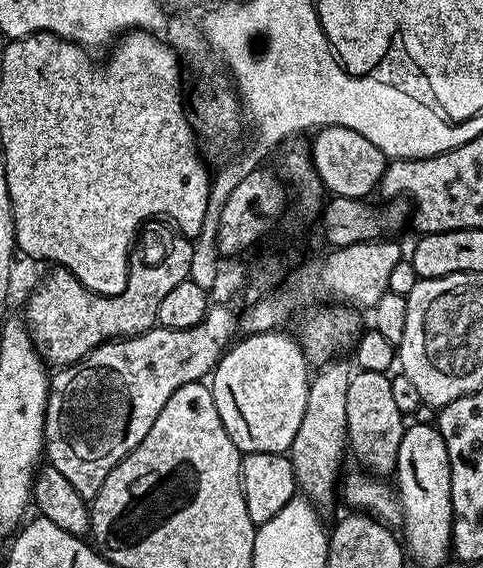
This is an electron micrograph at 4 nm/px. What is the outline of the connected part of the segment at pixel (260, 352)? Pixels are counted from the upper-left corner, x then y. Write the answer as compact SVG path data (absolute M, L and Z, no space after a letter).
M270 330L240 337L240 342L236 341L219 359L209 378L217 416L221 416L225 432L243 454L287 454L305 413L309 363L298 337L283 333Z

